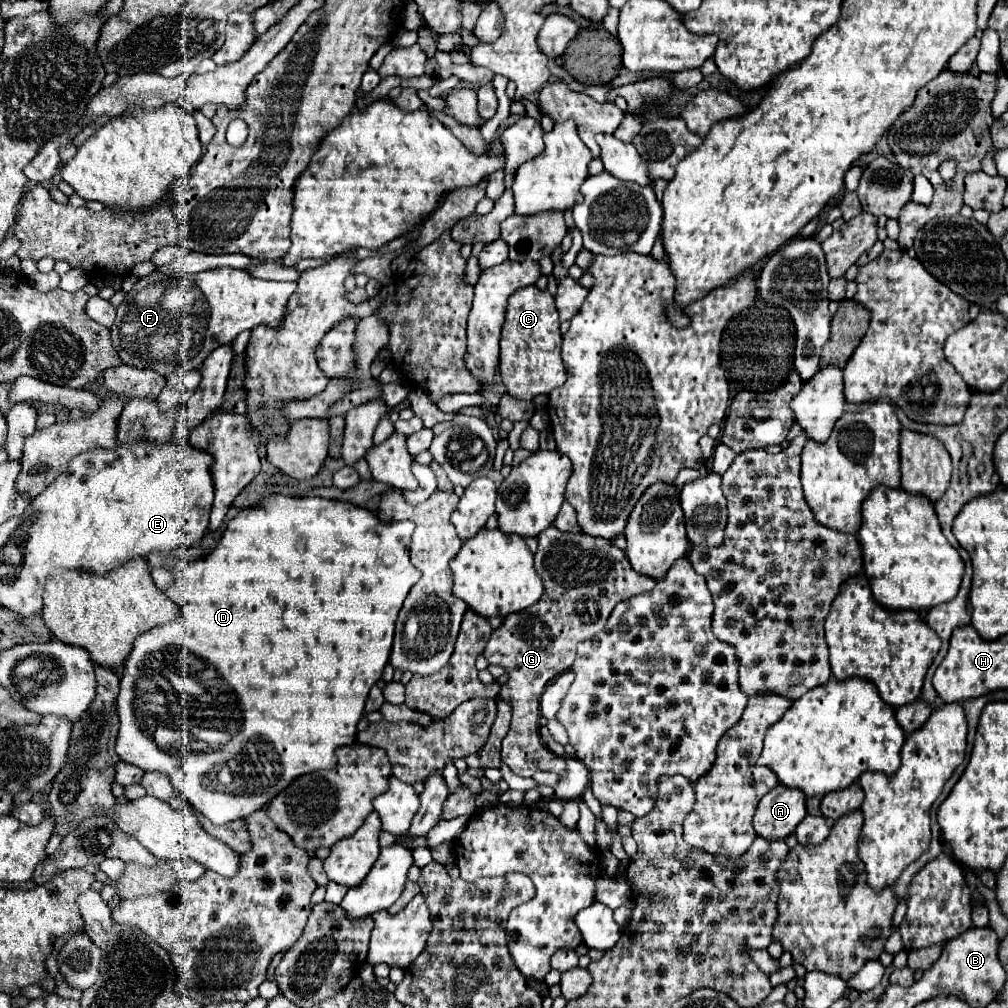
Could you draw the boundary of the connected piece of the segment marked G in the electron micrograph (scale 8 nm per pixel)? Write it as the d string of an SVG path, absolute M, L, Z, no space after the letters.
M547 527L547 531L541 531L541 535L537 537L539 547L535 553L535 571L539 573L539 577L543 579L545 591L543 597L527 607L525 611L507 615L501 623L499 629L493 631L493 635L489 637L489 643L485 645L485 659L489 663L501 665L505 667L509 681L505 685L501 685L499 697L511 703L513 709L513 719L511 719L511 729L503 739L503 747L501 747L501 761L517 775L521 777L533 777L533 773L537 769L543 771L555 771L555 773L563 773L565 771L565 763L561 757L557 757L555 753L551 753L539 735L539 699L545 691L545 685L559 677L561 673L569 671L573 661L575 661L575 653L577 653L577 643L597 635L607 619L609 613L615 609L617 603L639 595L639 593L647 593L651 591L651 587L655 585L655 579L645 579L645 575L637 575L637 571L633 571L627 555L609 539L605 537L593 537L587 535L583 531L559 531L557 527Z

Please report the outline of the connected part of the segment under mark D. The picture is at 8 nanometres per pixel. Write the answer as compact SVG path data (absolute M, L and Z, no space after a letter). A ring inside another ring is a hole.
M265 495L261 497L255 505L239 509L237 517L229 521L225 533L221 535L217 547L203 559L191 561L185 567L179 567L173 575L173 583L167 587L167 595L179 605L179 615L177 619L159 625L147 633L141 633L135 639L135 645L123 665L123 677L121 677L121 693L117 697L117 709L119 709L119 735L115 741L115 753L119 755L121 761L131 763L141 767L143 771L161 771L167 773L173 781L175 787L183 787L181 793L183 797L197 807L207 819L211 819L215 825L223 825L227 821L233 819L243 819L249 813L263 809L279 791L283 791L295 777L303 775L303 773L313 773L313 771L321 771L321 769L331 769L337 763L335 757L335 749L339 745L349 745L355 741L355 733L357 733L357 723L363 715L363 705L365 699L369 695L369 689L381 679L381 673L389 661L389 653L391 653L391 643L393 643L393 629L395 629L395 619L397 613L403 607L405 597L409 595L411 587L419 581L421 573L413 567L411 557L409 557L409 543L411 543L411 535L413 535L413 525L411 523L403 523L403 521L389 521L383 523L375 513L371 513L369 509L357 507L353 503L341 503L341 501L333 501L333 499L323 499L323 497L289 497L289 495ZM195 655L199 659L203 659L205 663L211 665L195 665ZM177 673L181 677L189 677L199 685L199 689L195 689L197 693L185 693L181 689L175 689L175 685L171 685L169 675ZM141 677L151 677L157 683L157 689L161 693L165 693L167 705L165 707L147 707L143 703L143 693L139 689L139 679ZM169 709L179 709L179 717L189 717L189 725L197 725L197 727L207 727L207 729L219 729L231 735L231 741L225 745L225 749L221 751L211 751L211 753L193 753L193 761L171 761L167 759L167 753L163 755L163 749L159 749L157 745L143 745L143 735L151 735L147 733L141 725L155 725L153 719L157 721L157 725L167 725L169 721ZM227 761L243 761L243 791L217 791L217 789L209 789L209 787L195 787L195 785L205 785L207 781L207 773L215 763L227 763Z

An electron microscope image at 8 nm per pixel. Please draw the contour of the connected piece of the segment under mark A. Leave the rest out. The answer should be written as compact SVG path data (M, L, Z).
M779 787L769 791L757 805L753 827L757 835L765 839L785 839L795 831L795 827L807 815L805 795L801 791L789 791L789 787Z

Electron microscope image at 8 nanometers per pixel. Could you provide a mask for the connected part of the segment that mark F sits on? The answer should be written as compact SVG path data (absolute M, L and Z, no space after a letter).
M215 267L201 273L161 273L155 271L137 281L133 291L129 291L123 303L117 307L115 323L109 327L113 347L119 351L119 357L125 365L147 367L169 375L171 371L199 369L205 357L223 343L231 343L241 331L253 329L261 323L277 327L281 317L287 311L289 297L297 289L295 281L267 281L253 277L245 269L235 267Z

